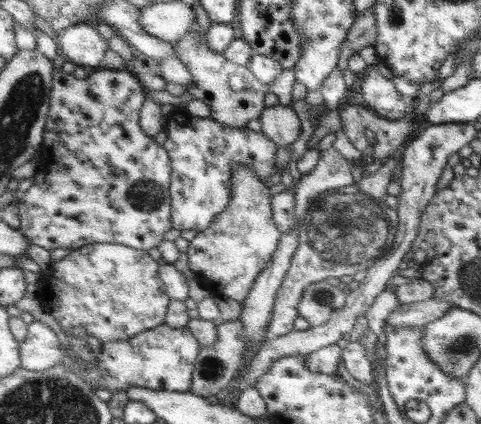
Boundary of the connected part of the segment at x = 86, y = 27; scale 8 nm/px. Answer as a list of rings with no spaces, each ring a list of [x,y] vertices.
[[[94,21],[81,22],[59,35],[60,52],[79,66],[103,67],[111,51],[113,40],[107,40],[96,29]]]

